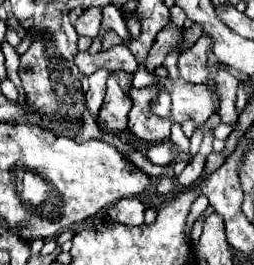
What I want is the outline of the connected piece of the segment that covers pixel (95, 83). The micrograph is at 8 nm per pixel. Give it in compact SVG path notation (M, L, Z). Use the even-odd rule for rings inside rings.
M97 70L95 74L89 76L89 90L87 90L85 98L87 98L87 108L95 122L99 118L99 110L105 100L105 78L107 76L109 76L109 70Z

